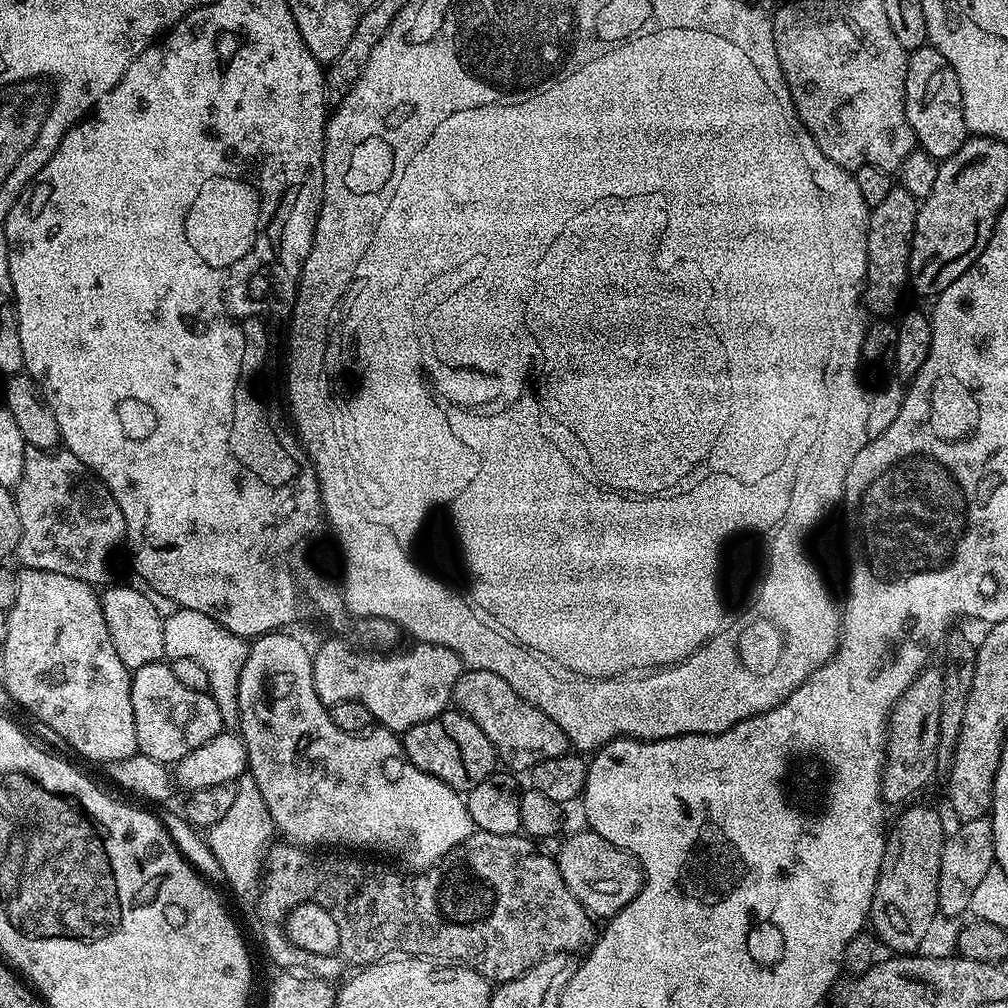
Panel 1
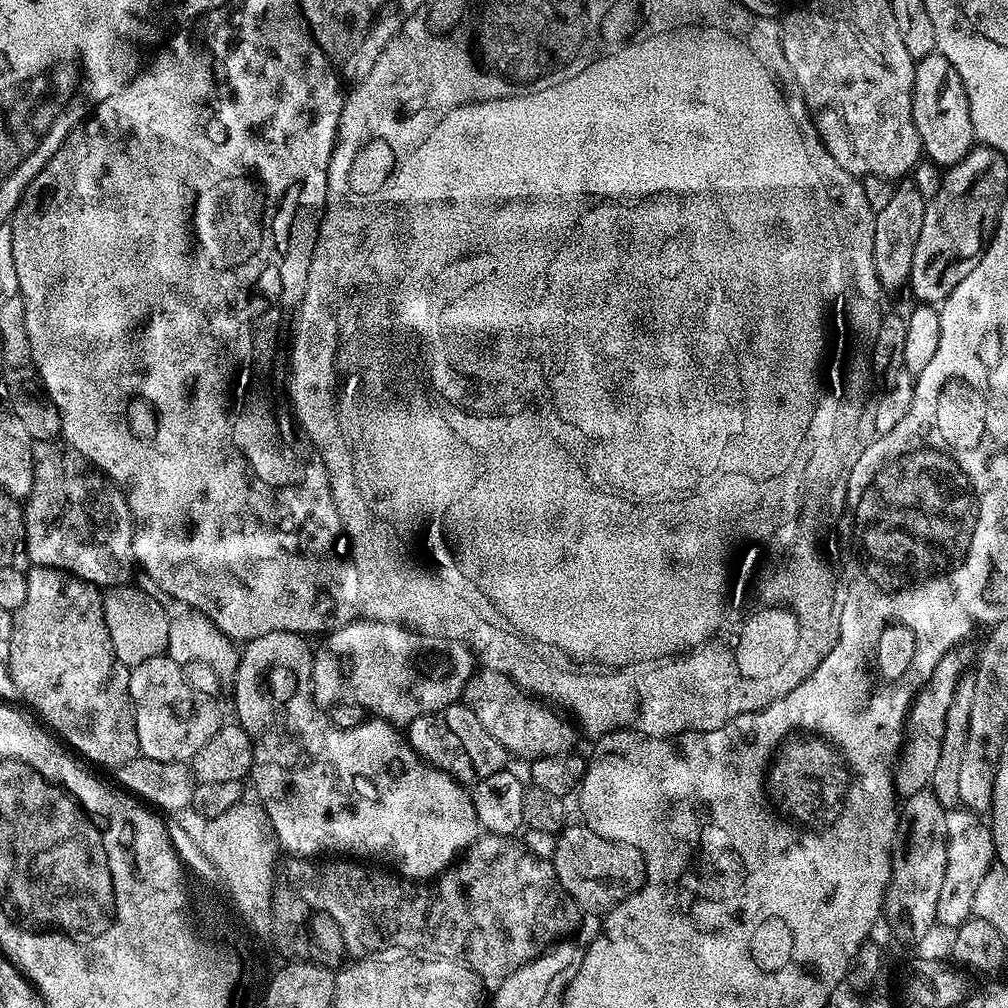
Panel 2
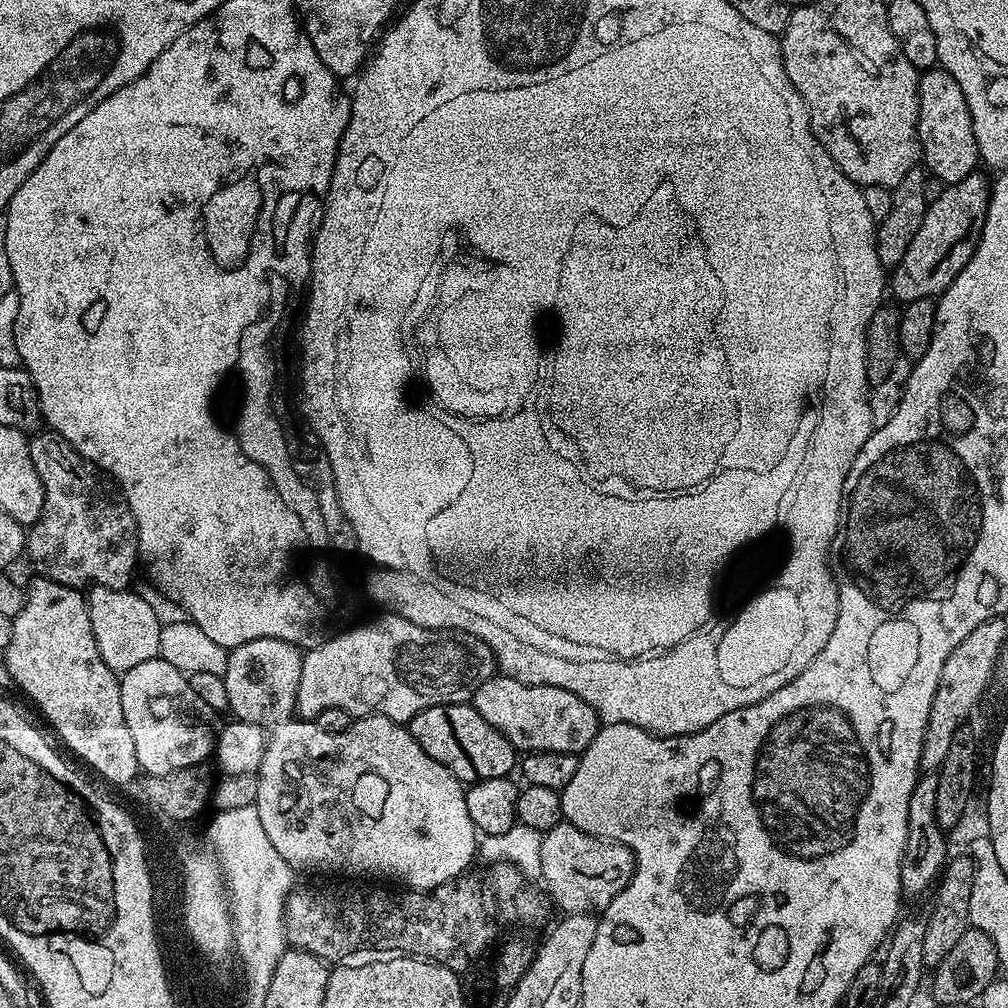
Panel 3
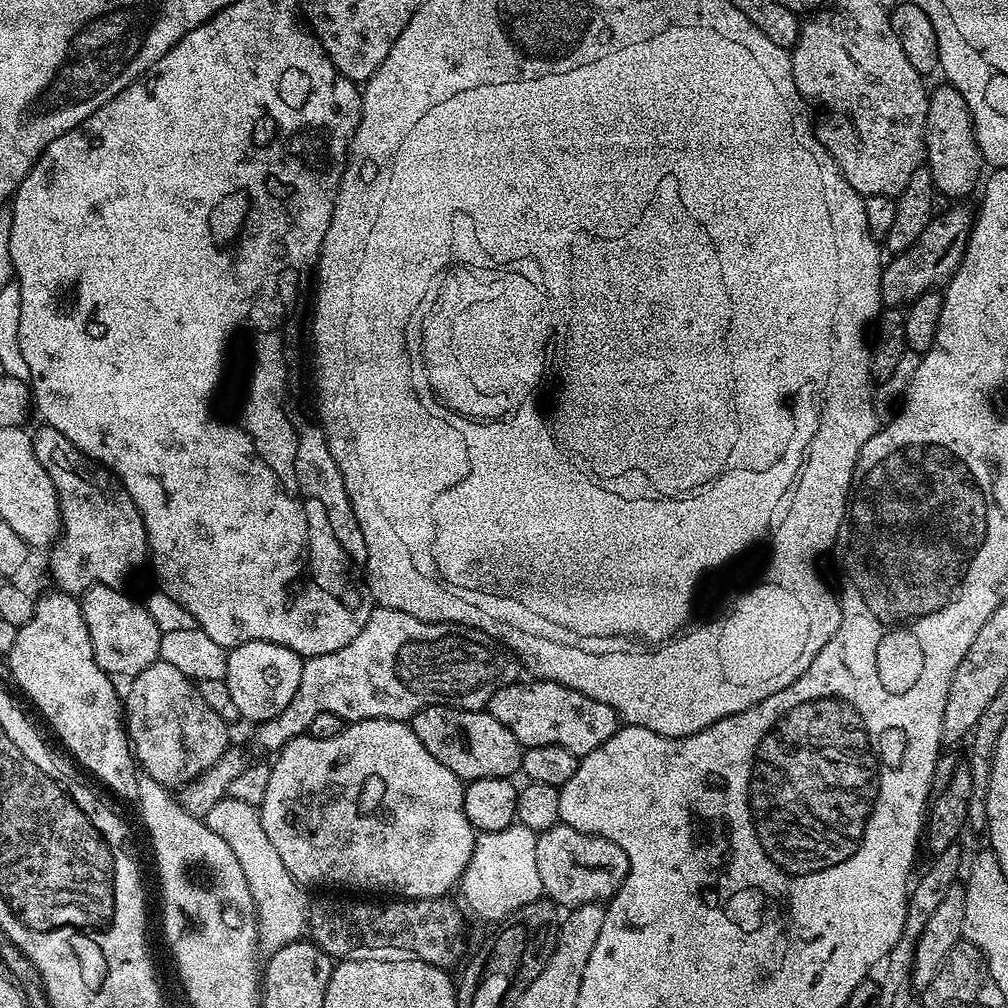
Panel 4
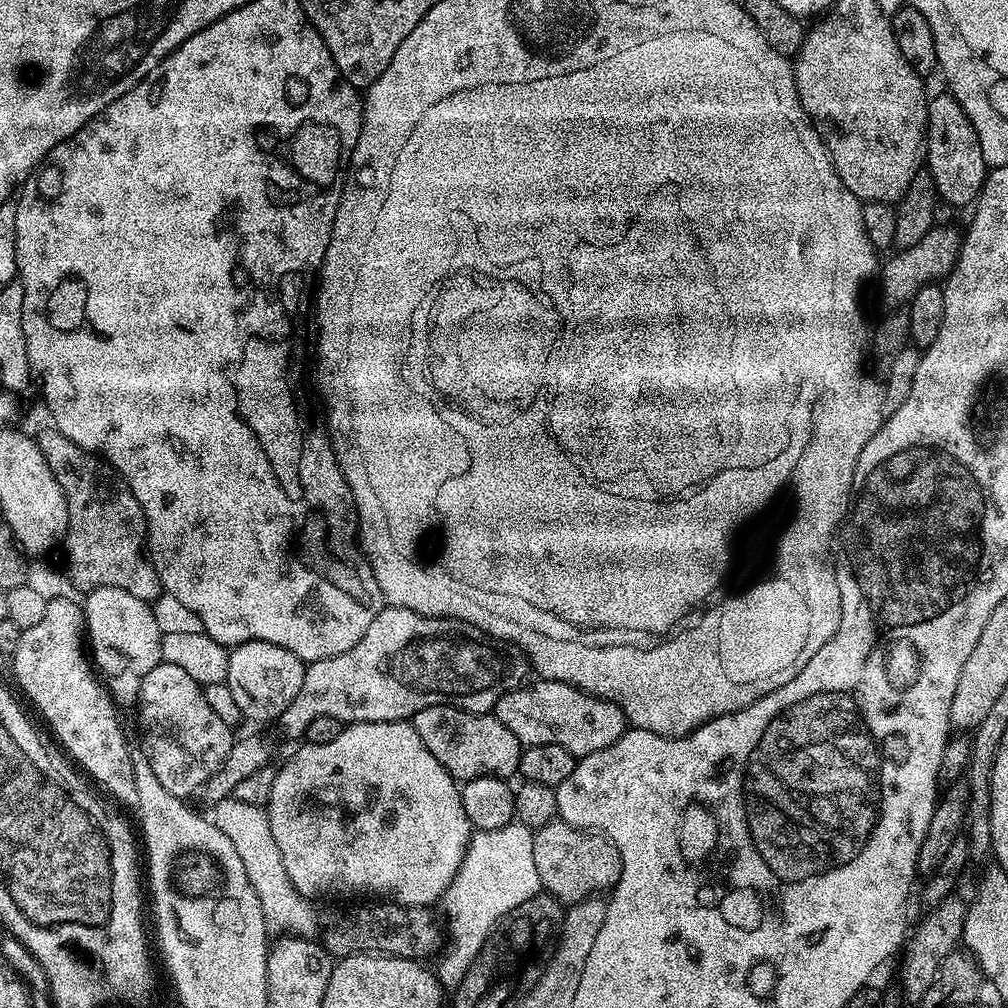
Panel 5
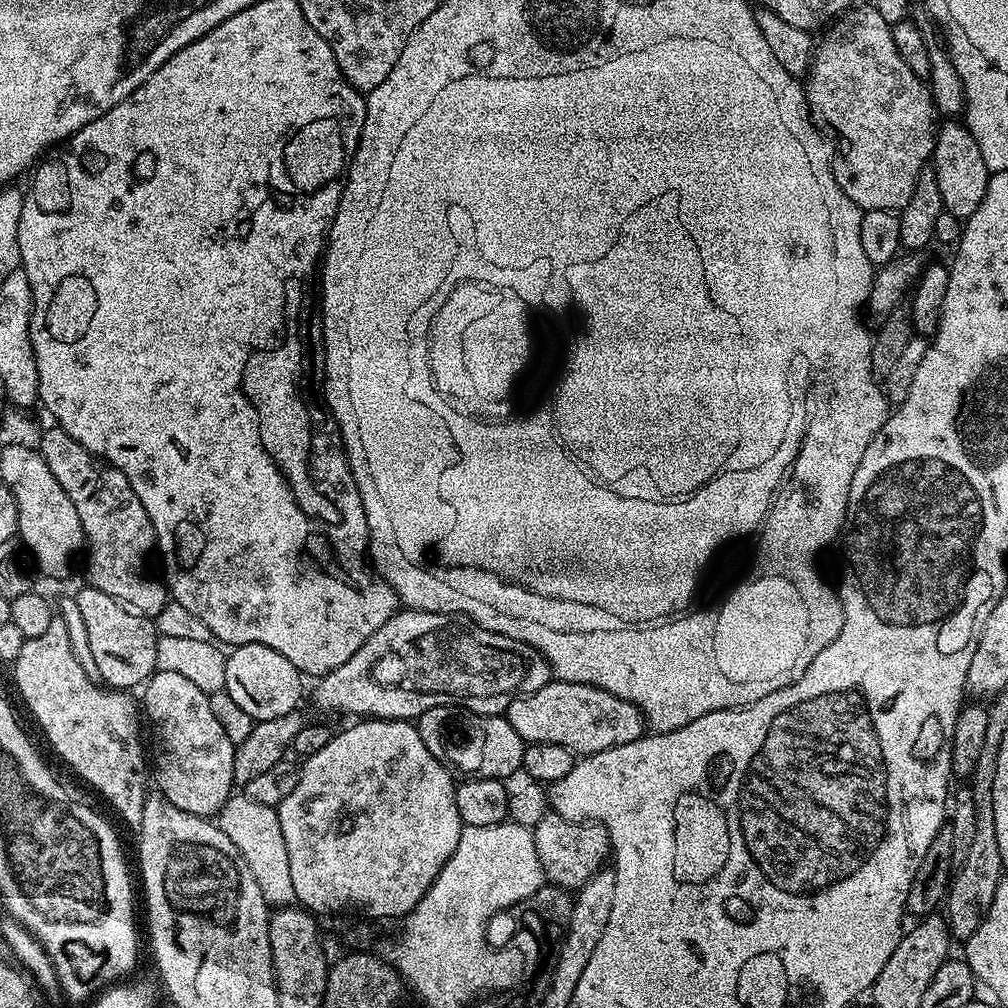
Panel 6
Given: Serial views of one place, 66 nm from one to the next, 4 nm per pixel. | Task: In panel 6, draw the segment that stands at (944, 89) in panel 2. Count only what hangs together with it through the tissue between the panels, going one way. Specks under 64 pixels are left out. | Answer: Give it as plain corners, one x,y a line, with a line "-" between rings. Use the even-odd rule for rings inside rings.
944,122
941,128
939,125
935,129
930,167
938,178
938,190
942,194
945,213
949,217
957,216
960,222
967,220
974,214
978,202
982,202
990,175
986,162
982,162
982,150
978,150
978,142
974,142
967,123

